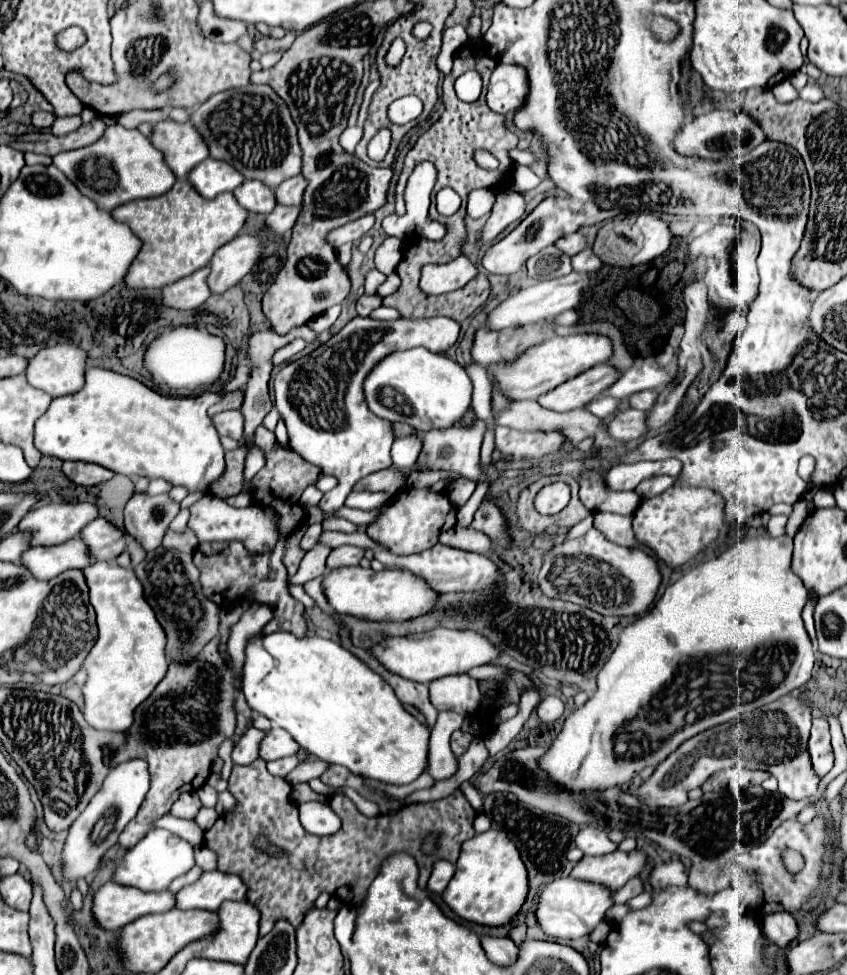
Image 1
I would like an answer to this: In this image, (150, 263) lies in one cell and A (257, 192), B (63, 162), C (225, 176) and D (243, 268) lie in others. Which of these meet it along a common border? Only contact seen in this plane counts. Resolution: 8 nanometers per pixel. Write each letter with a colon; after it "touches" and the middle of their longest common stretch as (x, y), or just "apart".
A: touches (239, 203)
B: touches (146, 197)
C: touches (201, 195)
D: touches (221, 246)

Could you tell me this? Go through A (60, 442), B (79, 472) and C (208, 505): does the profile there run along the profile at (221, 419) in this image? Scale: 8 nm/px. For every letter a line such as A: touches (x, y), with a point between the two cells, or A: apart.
A: touches (214, 427)
B: apart
C: apart

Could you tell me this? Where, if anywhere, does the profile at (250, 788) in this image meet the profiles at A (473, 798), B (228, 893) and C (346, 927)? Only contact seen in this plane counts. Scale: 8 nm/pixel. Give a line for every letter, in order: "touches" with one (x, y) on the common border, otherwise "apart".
A: touches (467, 801)
B: touches (239, 877)
C: touches (350, 906)

